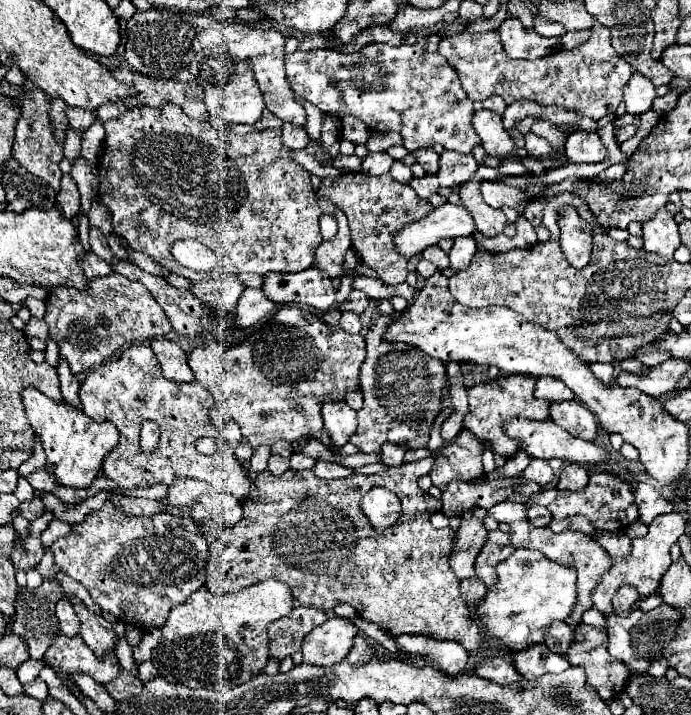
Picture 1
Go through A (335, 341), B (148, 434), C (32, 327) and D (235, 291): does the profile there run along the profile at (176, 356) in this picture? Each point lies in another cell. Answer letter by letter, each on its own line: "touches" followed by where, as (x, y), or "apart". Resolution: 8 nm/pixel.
A: touches (189, 365)
B: apart
C: apart
D: apart

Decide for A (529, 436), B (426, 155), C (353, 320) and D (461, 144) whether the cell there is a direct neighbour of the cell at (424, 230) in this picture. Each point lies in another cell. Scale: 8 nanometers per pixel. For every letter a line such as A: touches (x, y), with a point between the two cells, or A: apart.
A: apart
B: apart
C: apart
D: apart

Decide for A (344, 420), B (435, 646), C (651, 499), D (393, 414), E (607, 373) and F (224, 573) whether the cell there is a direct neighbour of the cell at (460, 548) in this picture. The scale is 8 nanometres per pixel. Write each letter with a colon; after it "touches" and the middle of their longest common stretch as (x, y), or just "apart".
A: apart
B: apart
C: apart
D: apart
E: apart
F: touches (448, 560)

